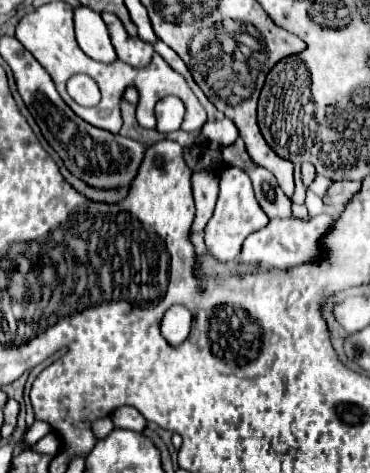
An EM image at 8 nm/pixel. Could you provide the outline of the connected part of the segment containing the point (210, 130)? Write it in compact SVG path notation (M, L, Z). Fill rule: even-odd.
M221 119L213 123L205 123L199 135L199 143L209 149L225 149L239 137L239 131L231 119Z

